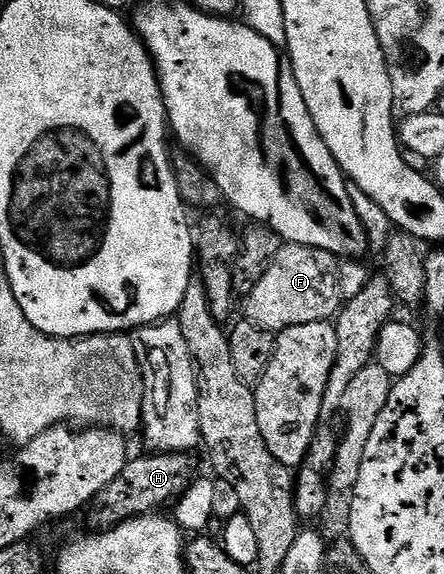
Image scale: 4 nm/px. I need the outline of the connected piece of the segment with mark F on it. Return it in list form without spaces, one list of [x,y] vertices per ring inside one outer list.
[[[294,242],[281,245],[279,256],[271,260],[271,268],[267,268],[263,280],[259,280],[259,284],[244,295],[244,321],[255,324],[255,328],[280,332],[299,324],[336,319],[343,305],[338,265],[338,258],[331,252]]]

